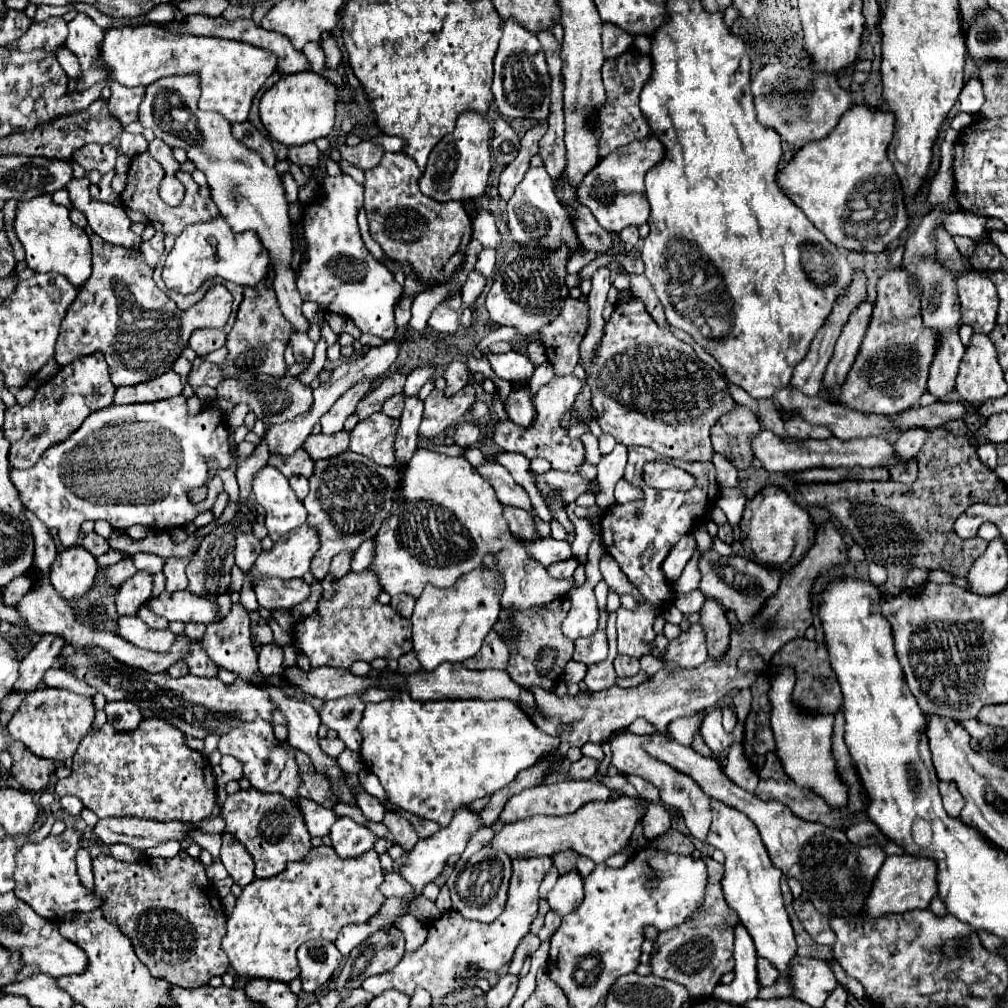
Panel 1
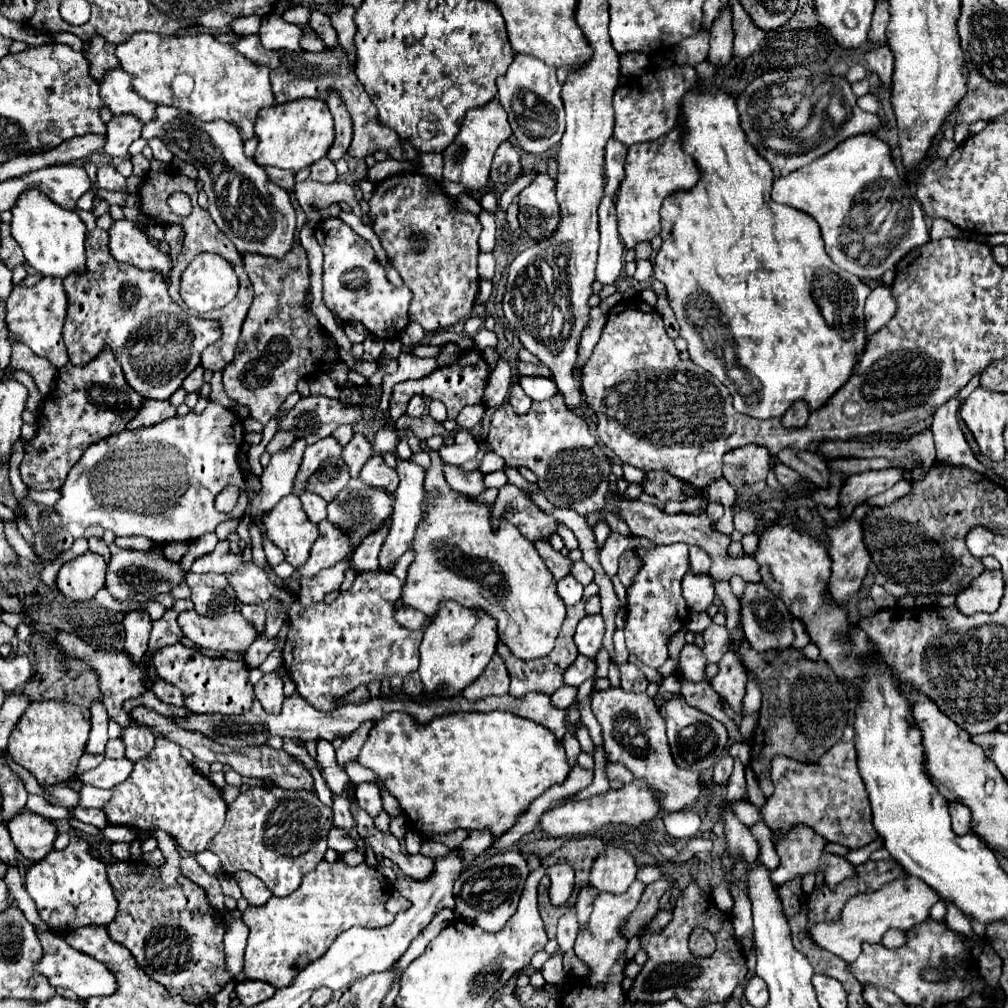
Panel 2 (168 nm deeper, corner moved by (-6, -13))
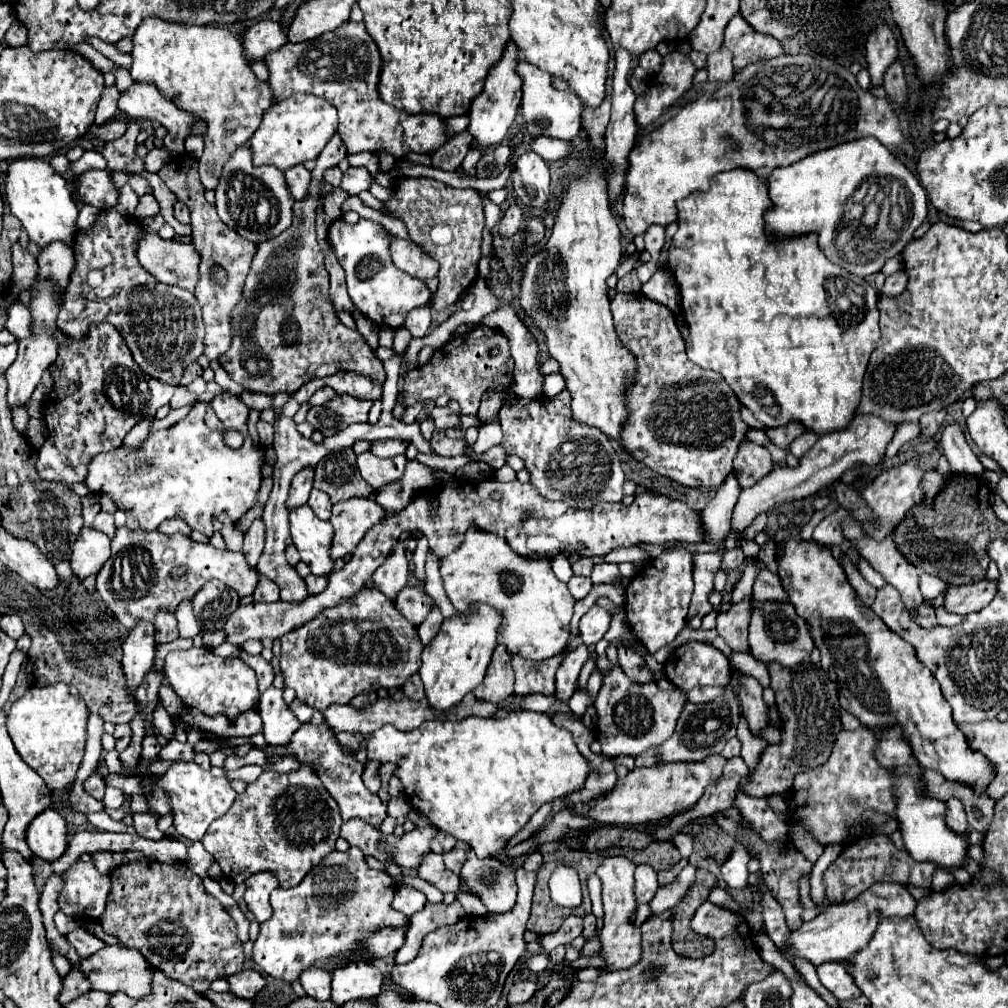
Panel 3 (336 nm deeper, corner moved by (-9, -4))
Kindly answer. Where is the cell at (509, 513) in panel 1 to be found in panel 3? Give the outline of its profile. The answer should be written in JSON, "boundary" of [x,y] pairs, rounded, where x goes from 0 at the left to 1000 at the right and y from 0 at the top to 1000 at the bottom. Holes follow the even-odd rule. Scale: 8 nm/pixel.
{"boundary":[[[573,555],[573,557],[569,557],[569,561],[567,561],[567,566],[569,566],[569,570],[579,570],[579,572],[585,572],[585,566],[587,566],[587,557],[585,555]]]}

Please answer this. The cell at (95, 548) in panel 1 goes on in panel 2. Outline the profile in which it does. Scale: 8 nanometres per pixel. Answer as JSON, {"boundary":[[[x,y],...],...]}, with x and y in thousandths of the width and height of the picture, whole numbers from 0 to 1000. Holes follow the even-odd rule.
{"boundary":[[[88,534],[88,546],[90,546],[90,548],[100,550],[104,556],[108,556],[108,554],[110,554],[108,544],[106,544],[106,540],[104,540],[100,534]]]}

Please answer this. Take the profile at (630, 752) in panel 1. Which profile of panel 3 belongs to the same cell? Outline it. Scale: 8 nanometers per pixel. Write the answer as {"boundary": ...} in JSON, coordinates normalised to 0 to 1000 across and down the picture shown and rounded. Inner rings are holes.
{"boundary":[[[607,662],[597,676],[589,697],[593,705],[593,735],[597,739],[597,749],[605,753],[615,749],[631,751],[635,745],[653,743],[655,737],[667,729],[681,695],[681,689],[673,684],[657,686],[649,676],[629,678],[615,662]]]}

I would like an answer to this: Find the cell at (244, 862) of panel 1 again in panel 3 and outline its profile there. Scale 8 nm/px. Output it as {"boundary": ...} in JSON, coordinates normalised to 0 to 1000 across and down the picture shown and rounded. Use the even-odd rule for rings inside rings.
{"boundary":[[[262,864],[256,868],[248,868],[242,876],[244,876],[242,894],[246,896],[248,904],[254,908],[254,914],[260,916],[268,912],[270,900],[266,896],[266,890],[268,890],[268,884],[276,880],[276,872],[272,872],[272,868],[268,868],[266,864]]]}

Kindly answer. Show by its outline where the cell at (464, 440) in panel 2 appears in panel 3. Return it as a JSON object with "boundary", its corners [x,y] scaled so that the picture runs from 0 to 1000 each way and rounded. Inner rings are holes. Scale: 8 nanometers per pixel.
{"boundary":[[[440,428],[431,430],[429,436],[427,436],[427,439],[429,439],[429,445],[435,451],[438,451],[438,453],[458,451],[458,449],[462,449],[466,445],[460,434],[444,434],[444,432],[440,432]]]}

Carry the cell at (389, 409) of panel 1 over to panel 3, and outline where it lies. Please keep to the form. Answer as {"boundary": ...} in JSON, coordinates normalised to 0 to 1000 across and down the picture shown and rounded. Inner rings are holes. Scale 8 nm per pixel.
{"boundary":[[[431,404],[429,410],[427,410],[433,426],[448,426],[448,424],[456,424],[456,418],[454,418],[454,412],[446,406],[446,404]]]}

